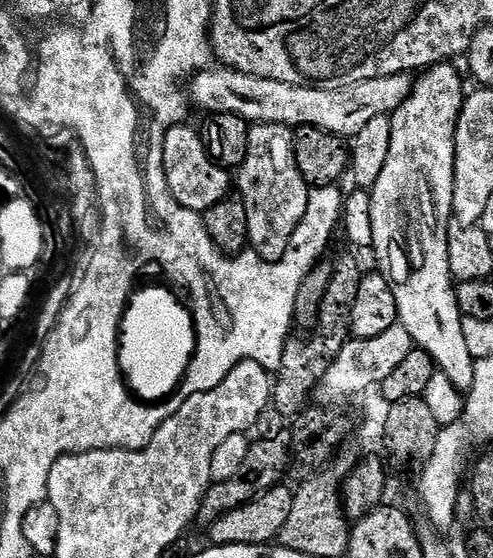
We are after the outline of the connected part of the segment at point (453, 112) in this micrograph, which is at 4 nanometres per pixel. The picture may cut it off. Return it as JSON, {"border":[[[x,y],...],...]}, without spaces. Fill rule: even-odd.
{"border":[[[450,62],[434,64],[432,67],[425,69],[422,76],[413,81],[413,88],[410,96],[398,109],[390,116],[390,125],[392,126],[392,146],[388,146],[388,162],[384,162],[384,170],[380,173],[380,178],[376,178],[374,187],[369,193],[371,202],[371,226],[372,226],[372,254],[379,260],[380,271],[391,284],[394,285],[396,294],[396,306],[398,307],[398,319],[406,327],[408,334],[413,338],[417,347],[423,348],[426,353],[434,359],[437,371],[444,373],[462,393],[469,393],[472,382],[474,381],[474,362],[472,354],[468,354],[468,346],[464,343],[464,319],[457,304],[457,294],[455,292],[456,281],[450,274],[448,266],[448,230],[452,223],[454,214],[454,159],[456,158],[456,126],[462,113],[462,102],[464,91],[462,92],[462,76],[454,69],[455,65]]]}

